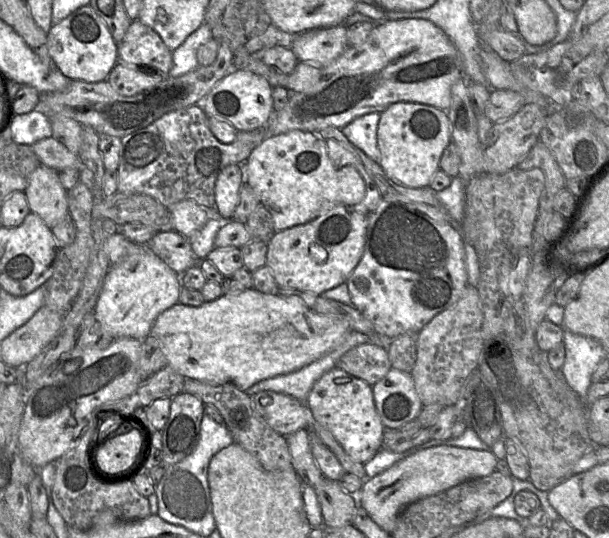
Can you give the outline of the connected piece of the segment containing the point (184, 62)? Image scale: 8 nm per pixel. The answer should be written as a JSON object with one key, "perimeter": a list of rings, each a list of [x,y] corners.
{"perimeter":[[[203,24],[188,36],[182,45],[173,51],[173,67],[168,76],[178,77],[198,68],[200,65],[196,57],[197,49],[211,39],[213,33],[207,24]]]}

